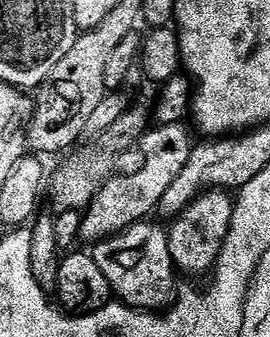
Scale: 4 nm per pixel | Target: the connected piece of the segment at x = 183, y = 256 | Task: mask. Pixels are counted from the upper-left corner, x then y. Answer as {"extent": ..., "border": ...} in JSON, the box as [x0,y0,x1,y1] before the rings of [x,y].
{"extent":[167,190,235,277],"border":[[[213,190],[194,198],[194,202],[190,202],[190,206],[186,206],[186,210],[171,221],[172,228],[167,229],[167,235],[170,258],[177,273],[207,277],[215,269],[235,209],[233,197],[227,191]]]}

